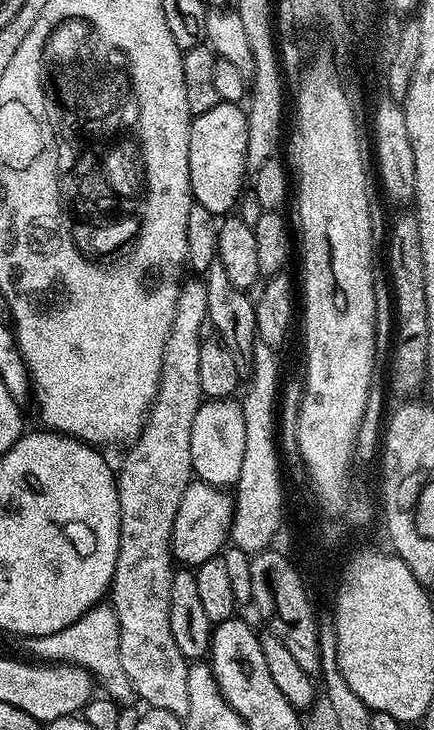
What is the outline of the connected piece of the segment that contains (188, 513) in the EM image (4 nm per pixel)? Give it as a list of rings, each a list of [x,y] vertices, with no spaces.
[[[193,479],[178,502],[178,514],[172,531],[172,558],[180,566],[199,566],[217,559],[229,543],[233,497],[225,489],[216,488],[204,480]]]

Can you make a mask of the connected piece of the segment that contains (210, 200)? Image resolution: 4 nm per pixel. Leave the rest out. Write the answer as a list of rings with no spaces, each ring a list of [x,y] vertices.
[[[221,102],[210,106],[206,114],[193,116],[190,126],[190,186],[192,187],[192,199],[195,203],[206,206],[210,214],[217,218],[224,218],[228,212],[240,200],[240,191],[246,188],[246,138],[248,137],[248,114],[240,104]]]

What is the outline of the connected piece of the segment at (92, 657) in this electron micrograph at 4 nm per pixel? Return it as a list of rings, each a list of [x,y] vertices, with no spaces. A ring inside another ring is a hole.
[[[101,602],[91,608],[76,622],[62,630],[54,630],[54,634],[29,636],[23,641],[29,657],[40,662],[55,662],[57,664],[75,664],[85,668],[92,675],[93,681],[105,688],[107,695],[115,700],[117,705],[128,706],[137,699],[130,678],[126,678],[126,670],[122,670],[122,654],[120,653],[120,627],[116,612],[107,603]]]

